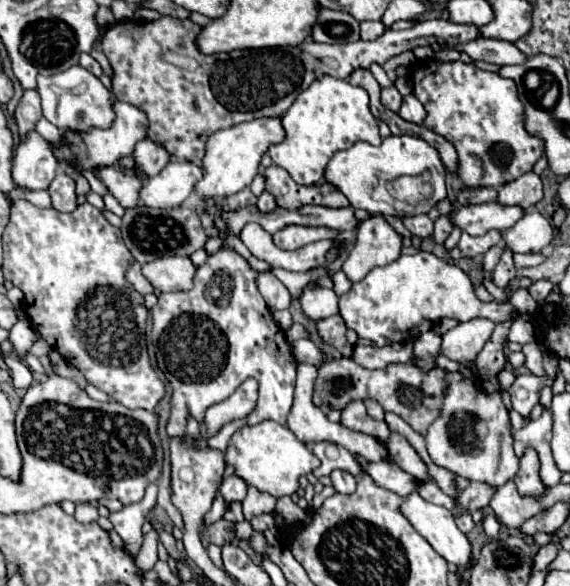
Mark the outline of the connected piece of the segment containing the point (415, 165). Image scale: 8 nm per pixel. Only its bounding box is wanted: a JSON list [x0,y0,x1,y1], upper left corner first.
[323,134,447,216]

